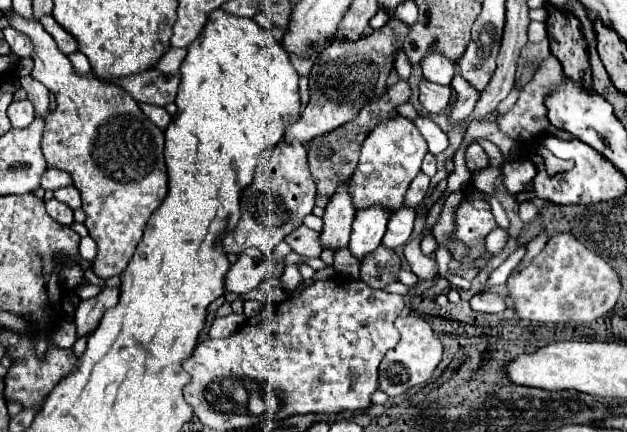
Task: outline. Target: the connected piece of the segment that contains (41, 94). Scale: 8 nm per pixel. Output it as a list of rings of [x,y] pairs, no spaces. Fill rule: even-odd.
[[[31,76],[21,78],[21,86],[25,88],[27,98],[33,102],[37,116],[43,116],[43,118],[49,116],[51,114],[51,110],[49,110],[49,90],[41,82],[33,80]]]

